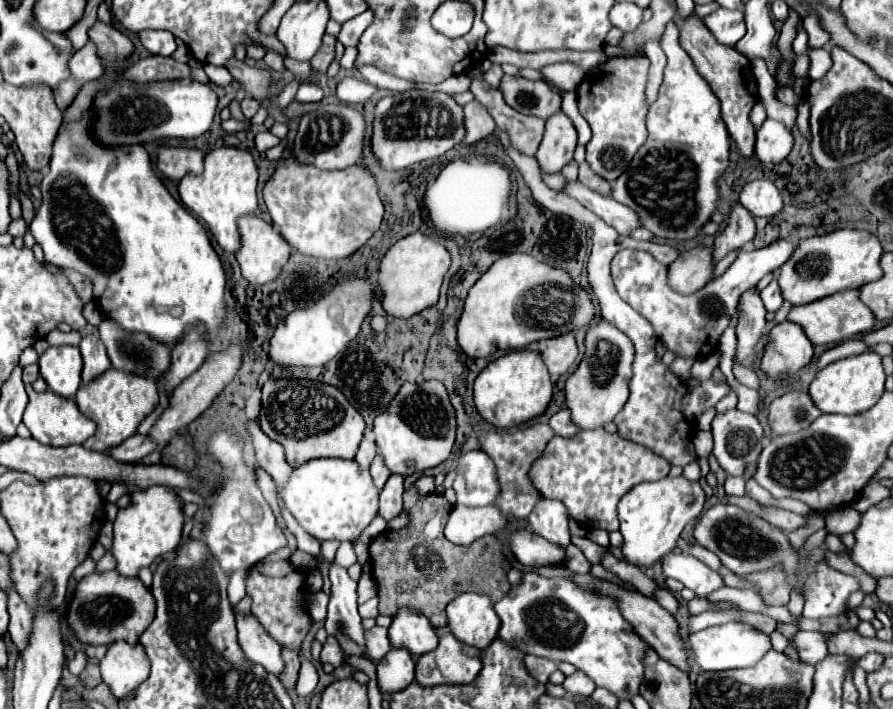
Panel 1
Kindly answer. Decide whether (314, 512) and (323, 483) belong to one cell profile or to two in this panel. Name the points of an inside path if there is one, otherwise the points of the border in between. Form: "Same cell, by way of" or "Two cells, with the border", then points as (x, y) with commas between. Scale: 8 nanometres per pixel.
Same cell, by way of (323, 499)

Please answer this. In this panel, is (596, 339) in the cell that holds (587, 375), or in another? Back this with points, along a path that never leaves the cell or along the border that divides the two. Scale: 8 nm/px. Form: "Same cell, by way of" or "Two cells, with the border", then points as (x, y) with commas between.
Same cell, by way of (584, 366)

